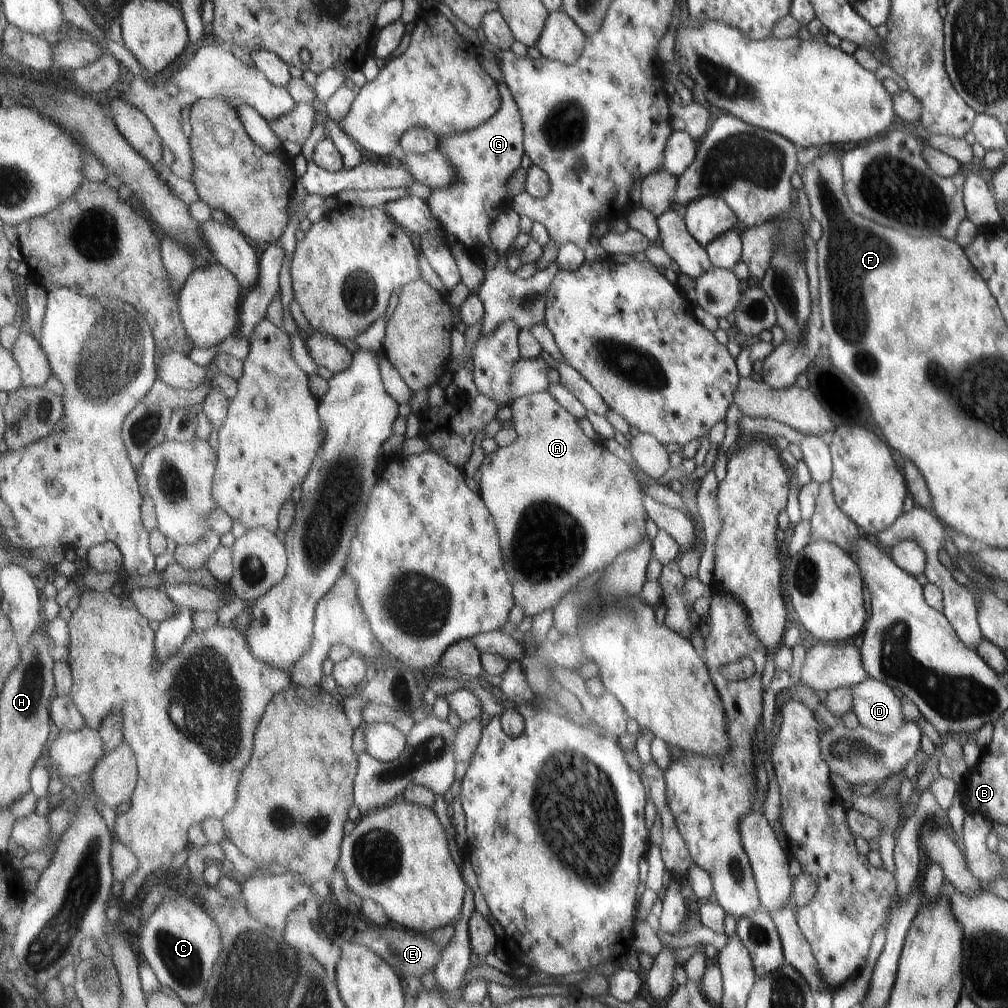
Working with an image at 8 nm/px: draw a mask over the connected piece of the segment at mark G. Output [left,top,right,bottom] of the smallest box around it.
[420,83,526,291]

